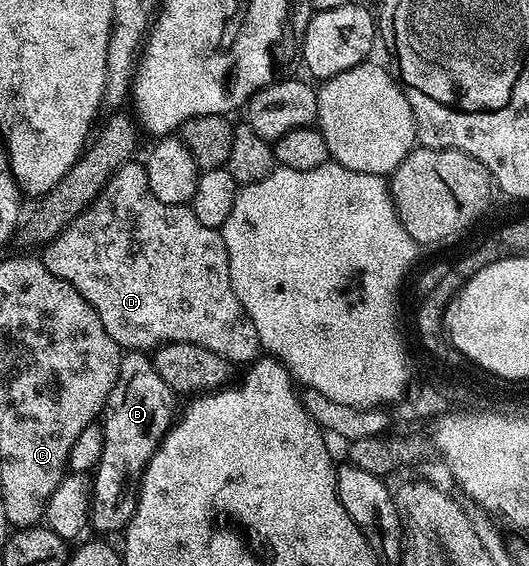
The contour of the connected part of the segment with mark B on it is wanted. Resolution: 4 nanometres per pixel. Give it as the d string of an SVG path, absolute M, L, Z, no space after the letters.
M146 353L123 354L119 375L101 415L105 448L99 465L93 471L92 527L122 531L131 522L139 503L139 481L155 449L173 425L175 401L175 391L165 384L165 380L161 380L161 376L157 376L154 361Z

